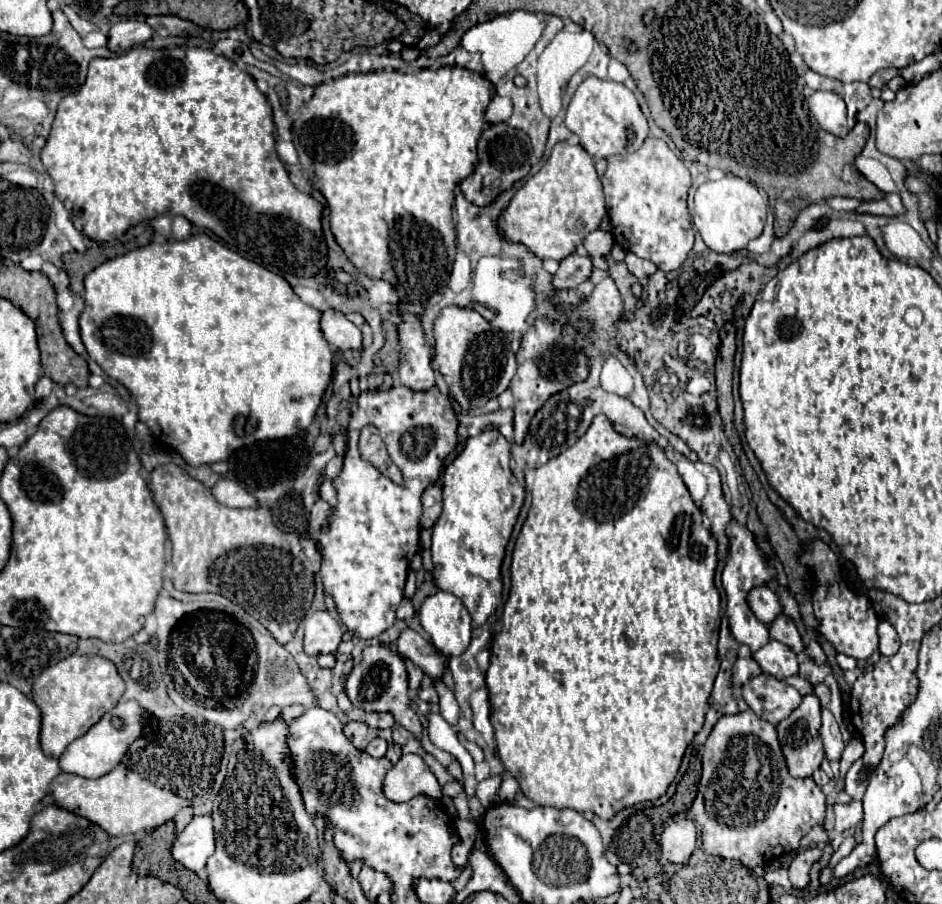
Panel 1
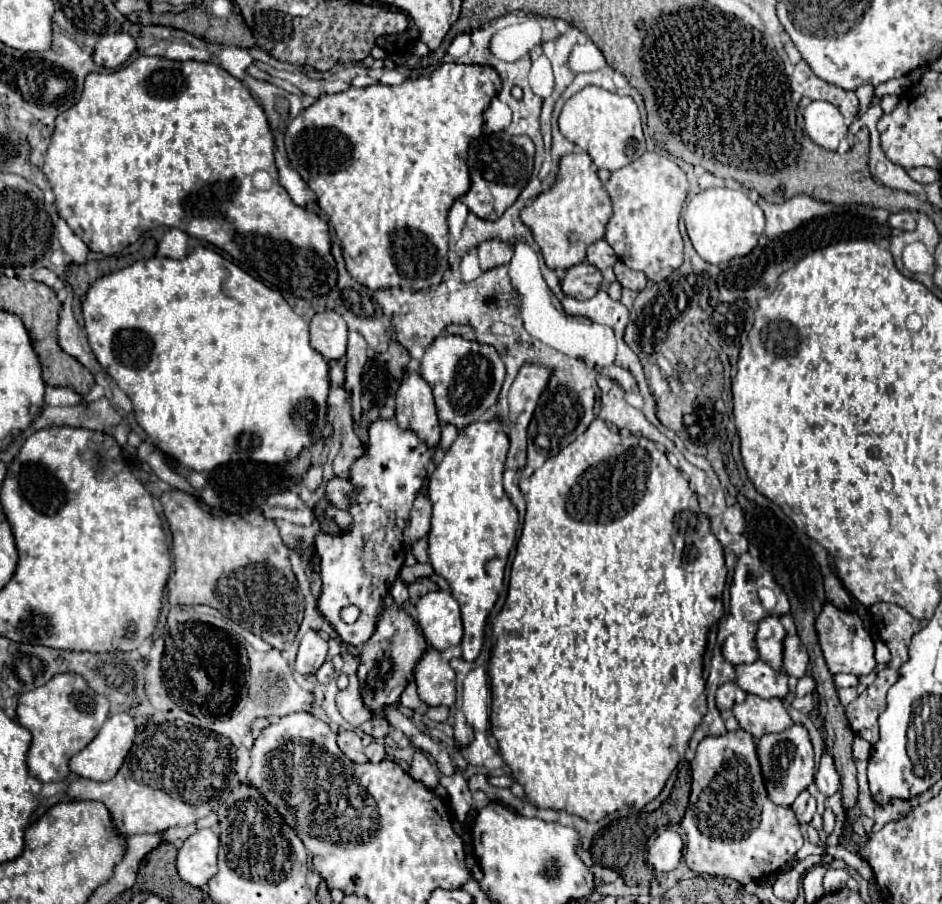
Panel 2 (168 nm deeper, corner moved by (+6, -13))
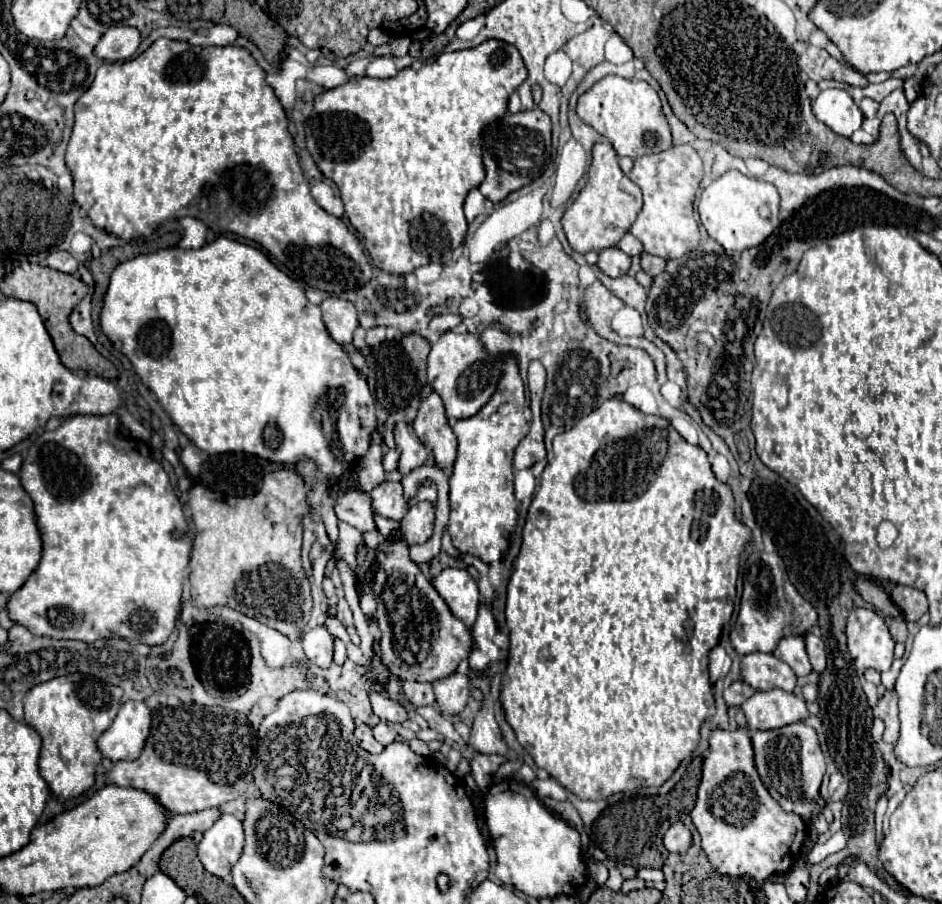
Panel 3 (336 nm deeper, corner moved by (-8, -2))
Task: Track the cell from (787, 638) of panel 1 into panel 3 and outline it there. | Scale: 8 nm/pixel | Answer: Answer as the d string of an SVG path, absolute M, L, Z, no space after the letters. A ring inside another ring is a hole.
M808 633L804 637L804 641L806 641L806 651L808 651L808 657L810 657L810 663L812 663L814 671L822 673L824 667L826 667L826 657L828 657L824 641L820 637L816 637L814 633Z

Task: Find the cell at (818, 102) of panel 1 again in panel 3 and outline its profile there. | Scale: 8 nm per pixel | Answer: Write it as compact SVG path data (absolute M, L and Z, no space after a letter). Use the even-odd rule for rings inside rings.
M844 89L822 91L812 103L812 111L822 123L842 137L850 137L864 121L862 111Z

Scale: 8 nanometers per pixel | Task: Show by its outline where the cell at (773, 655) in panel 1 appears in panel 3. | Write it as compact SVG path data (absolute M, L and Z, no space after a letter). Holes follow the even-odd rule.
M750 653L742 657L740 663L742 681L750 685L754 691L770 691L782 689L792 693L796 687L794 671L780 659L770 653Z

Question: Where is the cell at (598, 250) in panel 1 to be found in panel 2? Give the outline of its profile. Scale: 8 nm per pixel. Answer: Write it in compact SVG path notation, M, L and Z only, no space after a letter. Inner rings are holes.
M598 240L598 242L590 244L588 250L586 250L586 262L592 264L592 266L596 266L598 270L606 270L606 268L614 266L616 260L618 258L616 258L614 250L610 250L610 246L608 246L606 240Z

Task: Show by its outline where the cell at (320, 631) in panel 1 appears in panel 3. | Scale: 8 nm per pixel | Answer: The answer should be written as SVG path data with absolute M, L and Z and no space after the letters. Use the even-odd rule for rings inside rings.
M324 625L314 627L302 637L302 649L306 653L306 659L312 665L318 665L322 669L330 667L332 663L332 653L334 653L332 643L334 643L334 637L326 631Z

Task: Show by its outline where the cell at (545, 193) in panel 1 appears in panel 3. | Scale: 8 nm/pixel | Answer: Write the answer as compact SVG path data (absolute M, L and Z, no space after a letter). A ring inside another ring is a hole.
M598 141L592 151L588 183L562 217L562 225L572 249L578 253L588 253L614 247L630 231L640 209L642 209L640 187L622 173L612 143Z

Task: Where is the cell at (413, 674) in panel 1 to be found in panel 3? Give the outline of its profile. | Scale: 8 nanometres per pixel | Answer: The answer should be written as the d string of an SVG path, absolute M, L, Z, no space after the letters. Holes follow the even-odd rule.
M404 681L402 683L404 693L408 697L408 701L416 707L422 705L434 705L434 691L430 683L420 683L420 681Z

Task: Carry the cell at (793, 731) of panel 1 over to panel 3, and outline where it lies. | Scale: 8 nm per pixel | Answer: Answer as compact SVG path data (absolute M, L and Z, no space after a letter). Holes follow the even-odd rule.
M792 723L780 729L752 731L750 741L754 747L756 771L772 799L778 801L784 811L800 815L810 825L812 819L820 813L820 783L826 773L826 763L816 731L806 723Z

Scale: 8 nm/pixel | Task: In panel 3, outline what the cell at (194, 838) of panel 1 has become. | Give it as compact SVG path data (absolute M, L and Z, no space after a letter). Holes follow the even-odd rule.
M224 813L208 831L204 831L204 839L198 845L198 859L208 873L232 883L231 869L240 859L242 849L242 821L238 821L230 813Z

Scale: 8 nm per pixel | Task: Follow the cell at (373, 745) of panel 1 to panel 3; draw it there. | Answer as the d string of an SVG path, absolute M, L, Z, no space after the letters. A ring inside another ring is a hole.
M380 721L378 725L374 725L372 727L372 733L374 733L374 737L382 743L382 745L390 745L394 739L396 739L396 731L388 725L388 723L384 723L384 721Z

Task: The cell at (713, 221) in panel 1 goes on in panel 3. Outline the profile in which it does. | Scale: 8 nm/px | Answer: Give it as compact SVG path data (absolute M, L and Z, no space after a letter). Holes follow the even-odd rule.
M728 171L702 191L698 213L708 235L726 251L744 251L760 245L780 225L778 203L780 197L772 183L750 179L740 171Z

